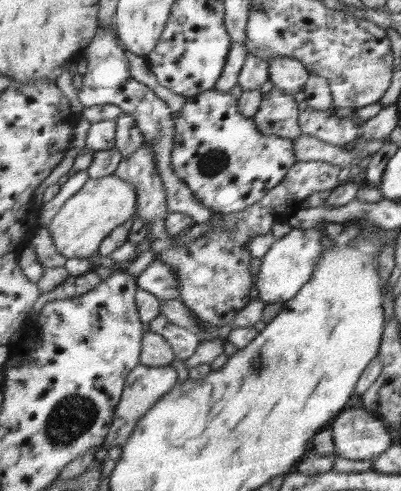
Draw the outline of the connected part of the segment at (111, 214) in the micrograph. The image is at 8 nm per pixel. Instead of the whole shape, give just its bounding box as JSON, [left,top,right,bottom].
[48,175,138,260]

